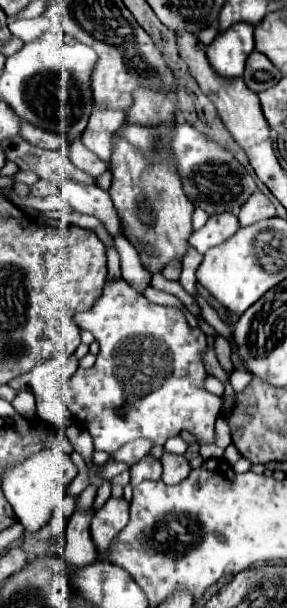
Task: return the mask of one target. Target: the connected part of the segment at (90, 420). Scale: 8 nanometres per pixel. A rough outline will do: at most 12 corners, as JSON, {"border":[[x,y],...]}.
{"border":[[107,280],[69,382],[95,450],[213,442],[207,336]]}

